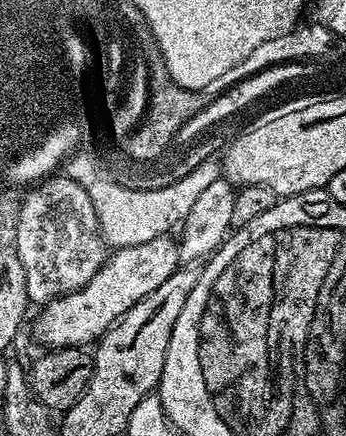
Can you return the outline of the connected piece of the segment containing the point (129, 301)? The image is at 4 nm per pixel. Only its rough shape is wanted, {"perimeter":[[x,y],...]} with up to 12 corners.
{"perimeter":[[170,236],[120,246],[41,307],[34,338],[82,348],[178,269]]}

